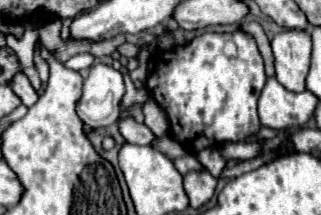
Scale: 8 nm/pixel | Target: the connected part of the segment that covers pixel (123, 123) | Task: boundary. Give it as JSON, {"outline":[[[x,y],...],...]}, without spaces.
{"outline":[[[132,116],[118,118],[116,124],[118,124],[118,130],[124,136],[124,140],[130,144],[150,144],[154,138],[154,134],[144,124],[138,124]]]}

